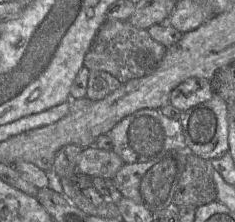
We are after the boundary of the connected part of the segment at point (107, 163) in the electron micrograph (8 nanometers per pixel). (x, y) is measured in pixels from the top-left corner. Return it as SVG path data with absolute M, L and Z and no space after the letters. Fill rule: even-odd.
M89 146L83 148L78 157L77 171L92 177L113 179L123 165L123 160L112 149L104 150Z

